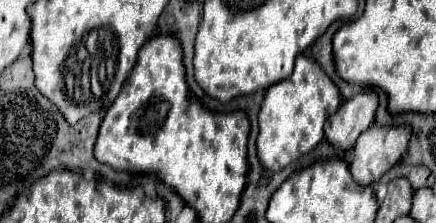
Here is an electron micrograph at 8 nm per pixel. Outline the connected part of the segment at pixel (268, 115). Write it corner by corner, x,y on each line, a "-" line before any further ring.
299,56
293,74
285,82
267,88
259,110
257,156
265,170
279,172
293,160
305,156
323,140
323,126
327,118
339,108
341,94
321,66
307,56

